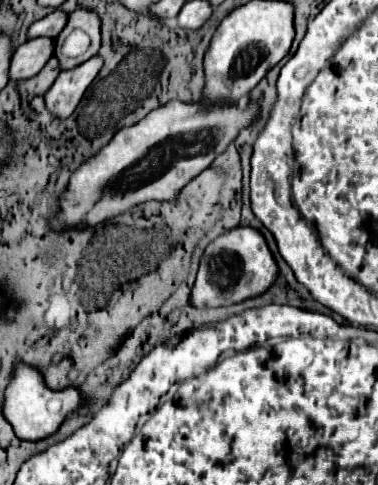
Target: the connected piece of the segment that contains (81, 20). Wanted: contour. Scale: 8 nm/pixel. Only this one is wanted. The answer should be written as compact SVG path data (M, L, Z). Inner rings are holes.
M85 8L75 10L73 14L69 14L69 22L67 22L67 26L63 28L63 32L57 36L57 46L55 46L55 56L59 58L61 68L63 68L63 70L67 70L67 68L75 68L77 64L81 64L81 62L89 60L91 56L95 56L95 54L99 52L99 48L101 48L101 18L99 18L95 12L85 10ZM75 28L85 30L85 32L91 36L91 46L89 46L89 50L87 50L85 54L77 56L77 58L59 56L59 54L61 54L61 52L59 52L59 48L61 48L63 40L65 40L65 38L75 30Z

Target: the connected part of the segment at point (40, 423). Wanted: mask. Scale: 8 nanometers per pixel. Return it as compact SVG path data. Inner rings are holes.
M17 364L13 372L13 380L5 390L5 418L15 430L15 436L21 440L43 440L59 430L59 426L65 422L67 416L75 414L81 408L81 390L75 386L69 386L65 390L49 390L41 378L41 374L35 368L29 368L27 364Z

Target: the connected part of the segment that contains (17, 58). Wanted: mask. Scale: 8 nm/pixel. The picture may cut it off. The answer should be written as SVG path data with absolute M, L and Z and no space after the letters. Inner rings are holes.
M33 38L27 40L13 52L9 78L11 80L25 80L41 72L47 60L53 56L53 40L51 38Z

